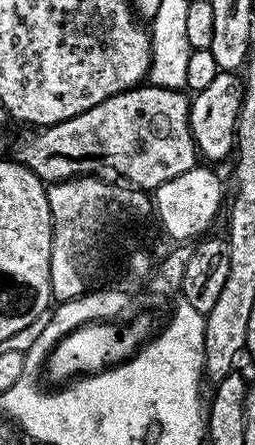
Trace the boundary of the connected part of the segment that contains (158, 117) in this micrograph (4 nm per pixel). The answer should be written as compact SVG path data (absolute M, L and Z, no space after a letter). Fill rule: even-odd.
M140 83L134 89L126 89L120 93L114 93L109 99L105 99L101 103L97 103L97 107L89 107L89 111L85 111L81 115L73 115L73 119L65 119L56 125L49 125L38 130L36 137L31 137L19 149L17 154L18 160L29 167L29 171L33 171L45 183L58 183L61 181L69 181L73 177L82 177L84 175L99 175L104 171L102 169L112 169L119 177L124 177L127 181L132 181L135 185L147 191L153 191L161 183L165 183L169 179L173 179L177 175L181 175L181 171L189 171L195 168L197 164L197 150L195 140L191 134L191 102L186 92L178 89L166 89L165 87L155 86L150 83Z

